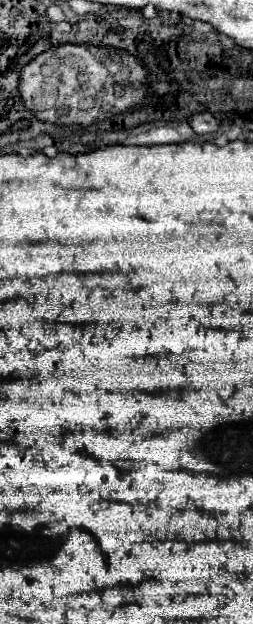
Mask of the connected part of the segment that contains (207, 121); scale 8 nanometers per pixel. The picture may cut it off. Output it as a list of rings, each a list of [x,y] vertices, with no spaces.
[[[196,113],[190,117],[190,127],[198,133],[216,133],[220,129],[220,121],[212,113]]]

